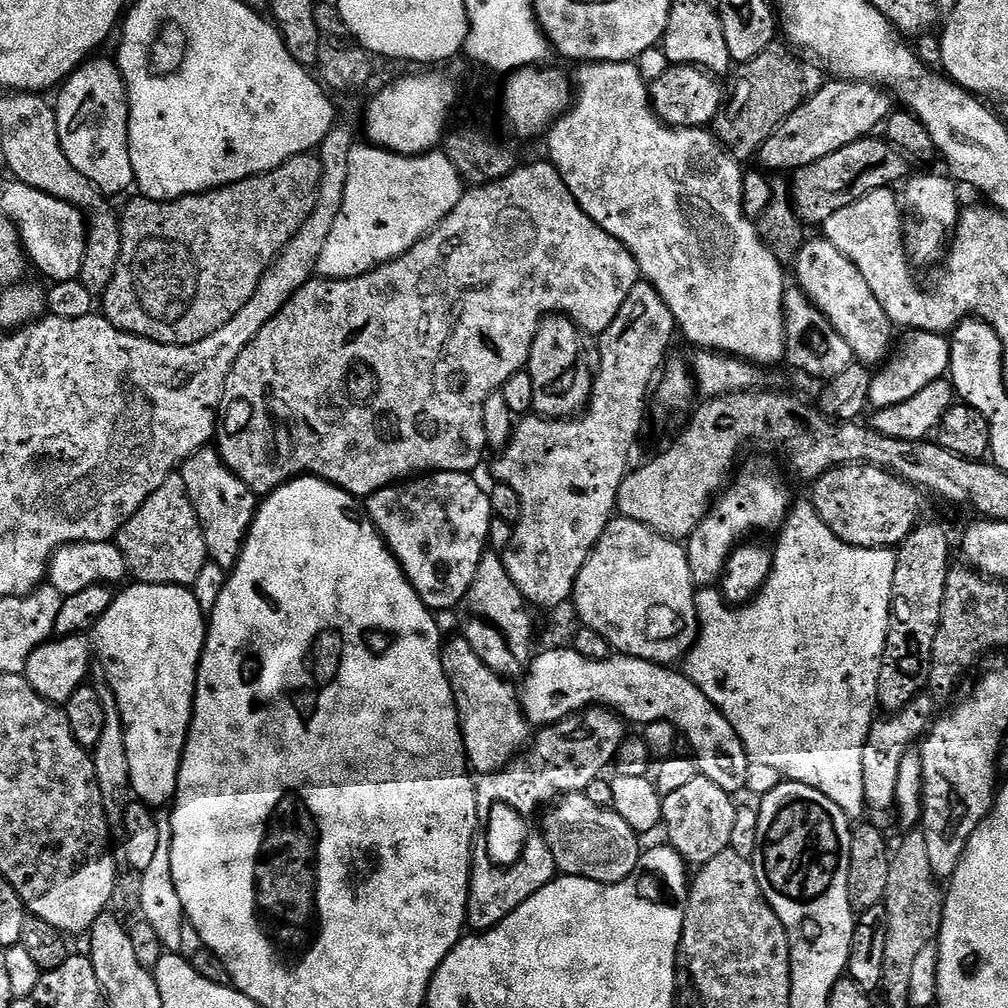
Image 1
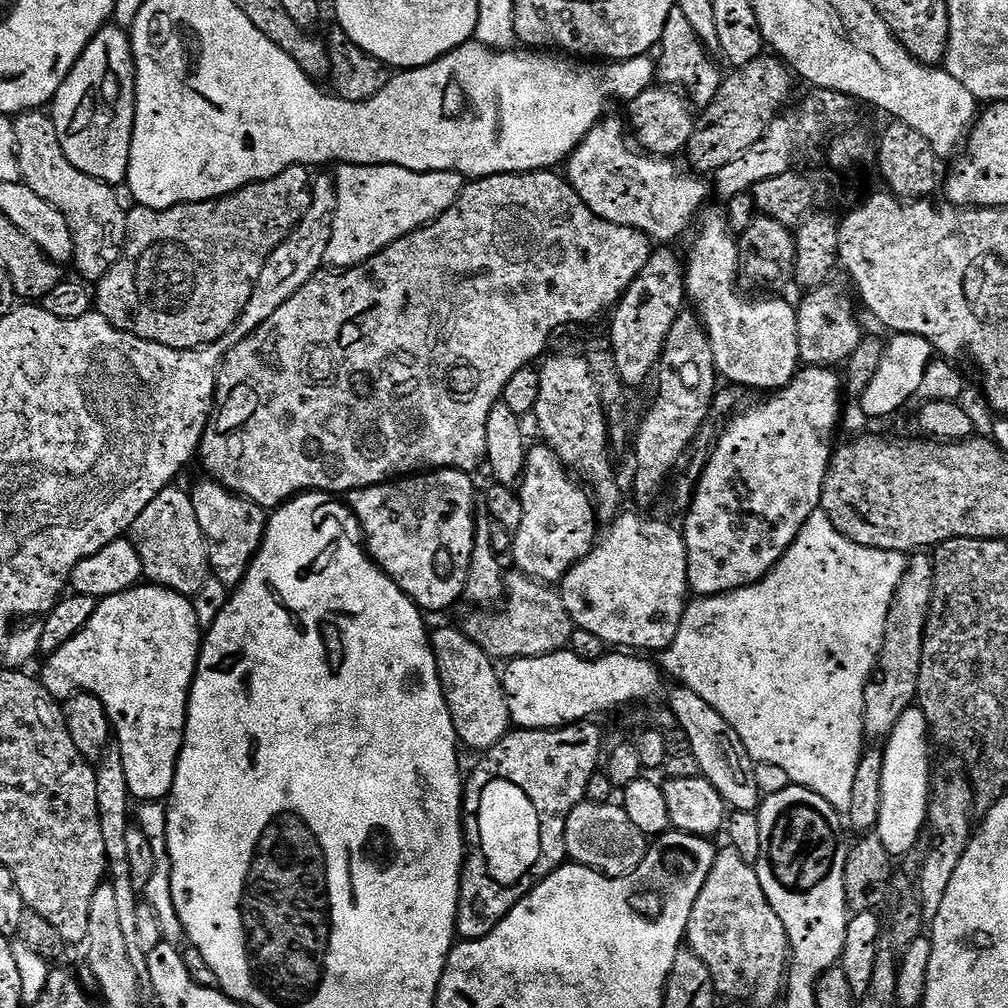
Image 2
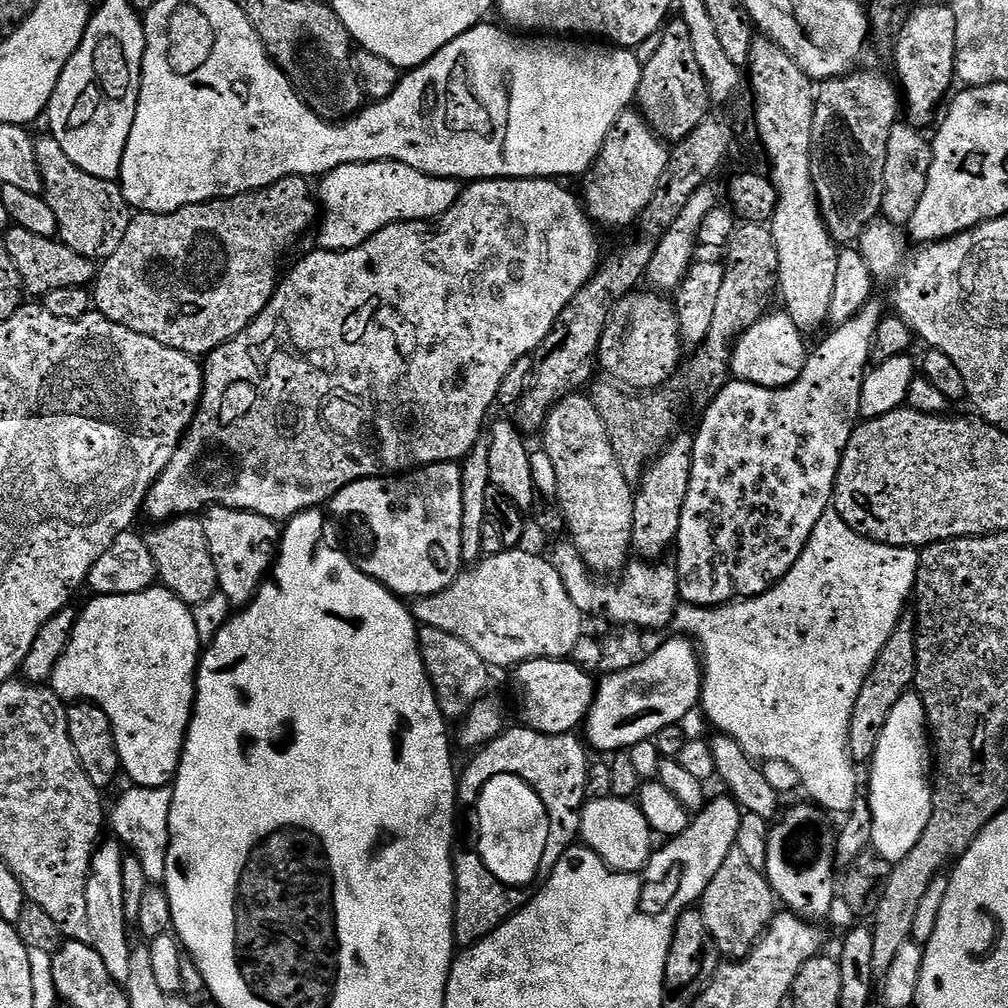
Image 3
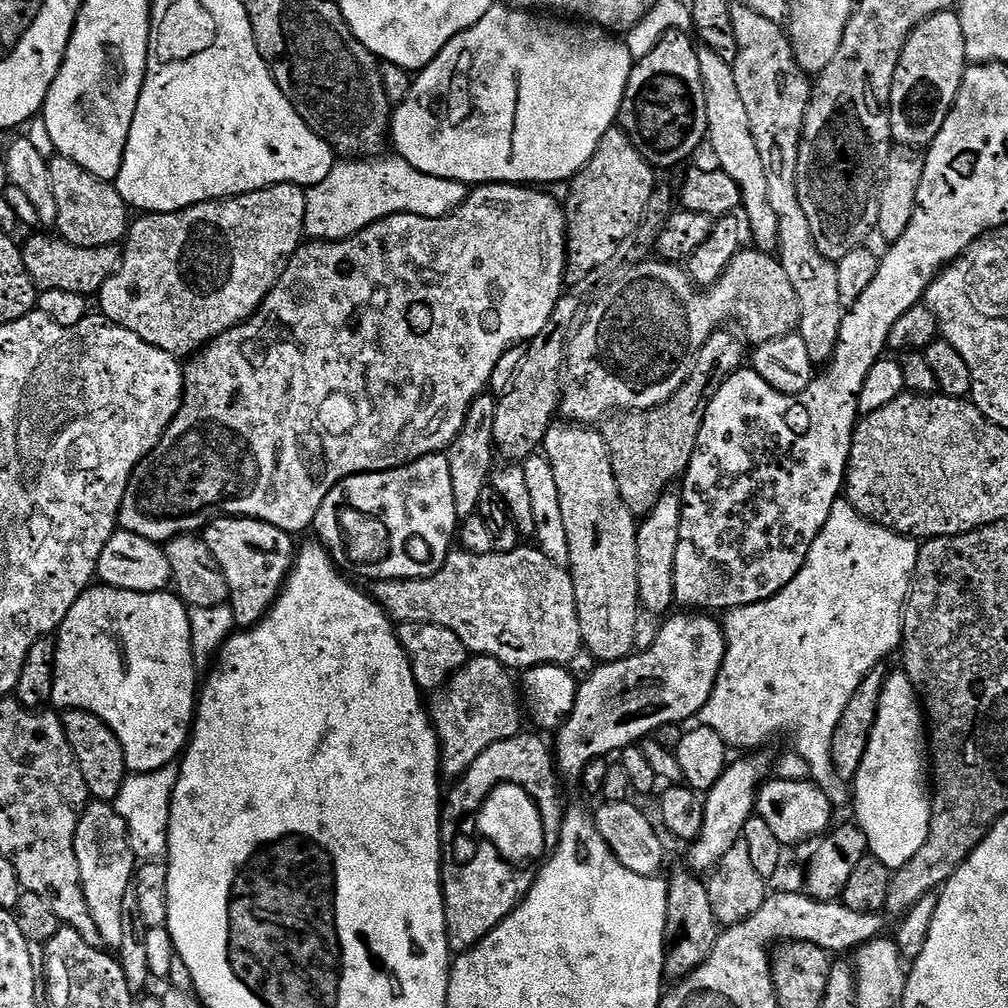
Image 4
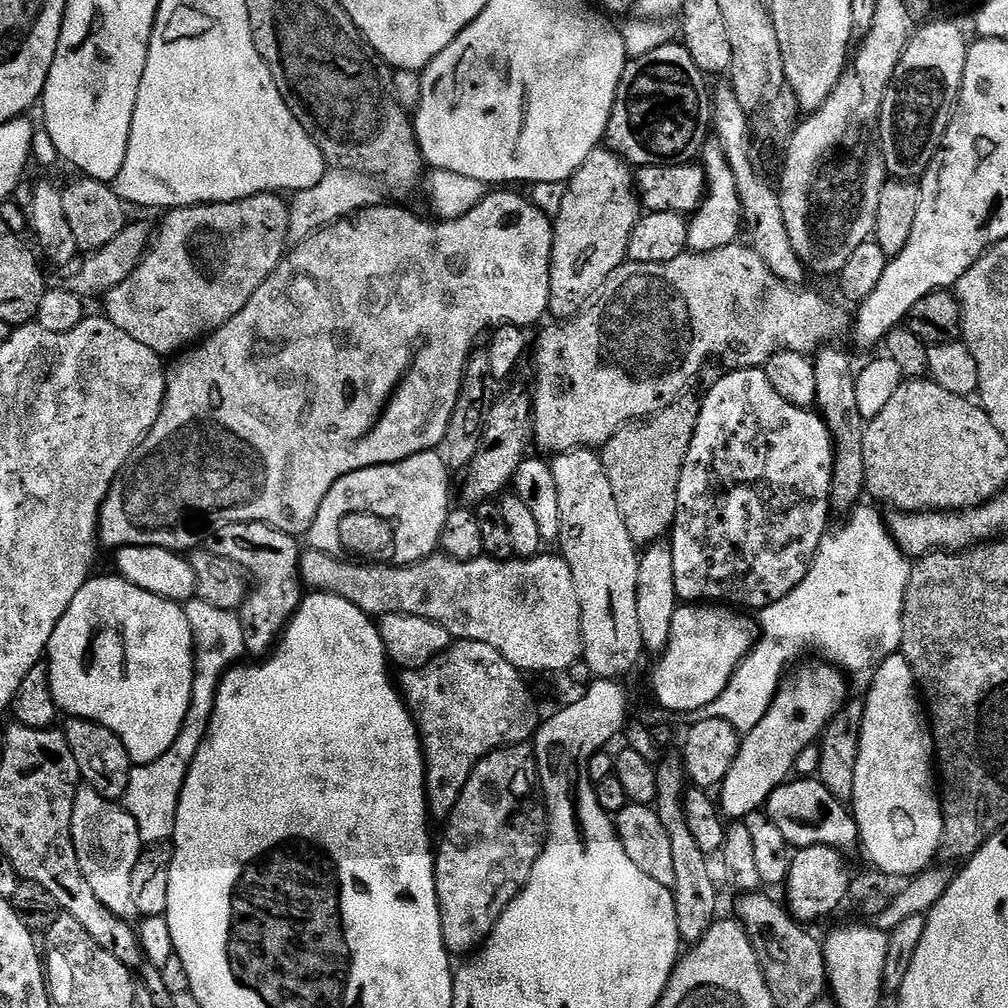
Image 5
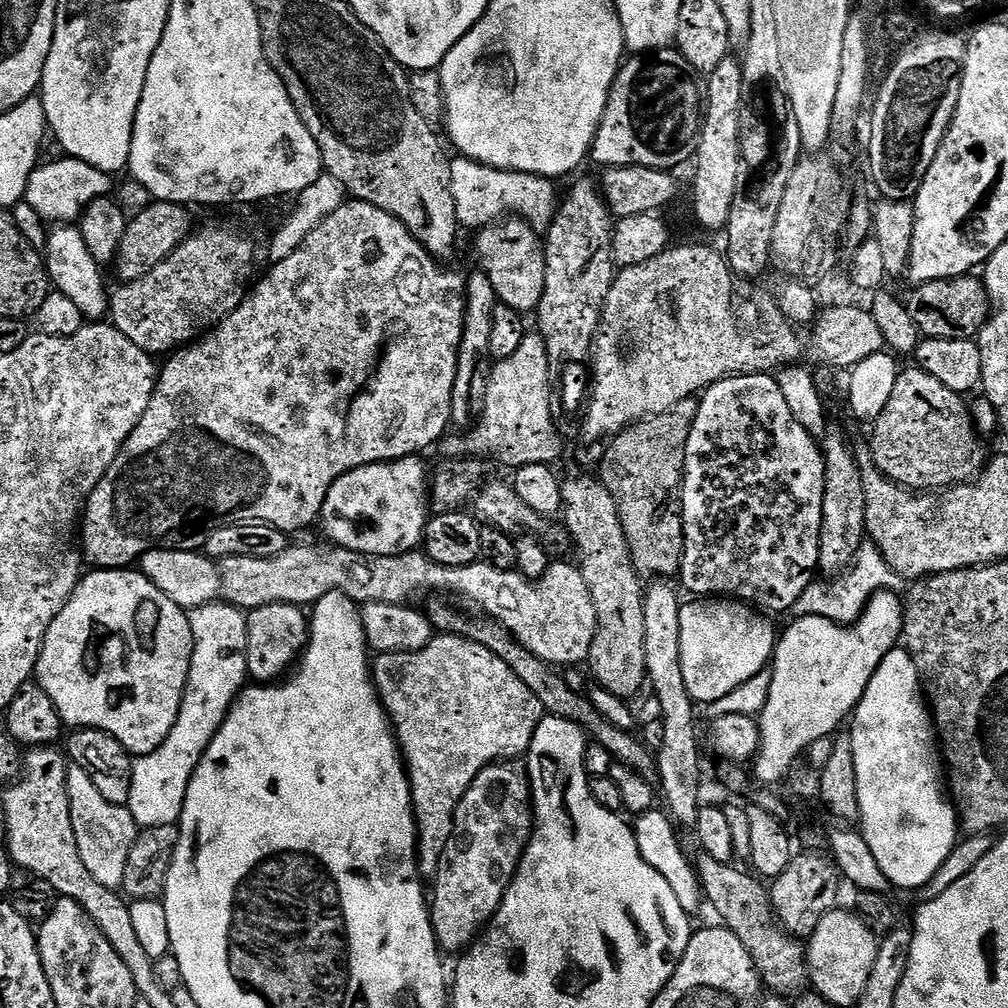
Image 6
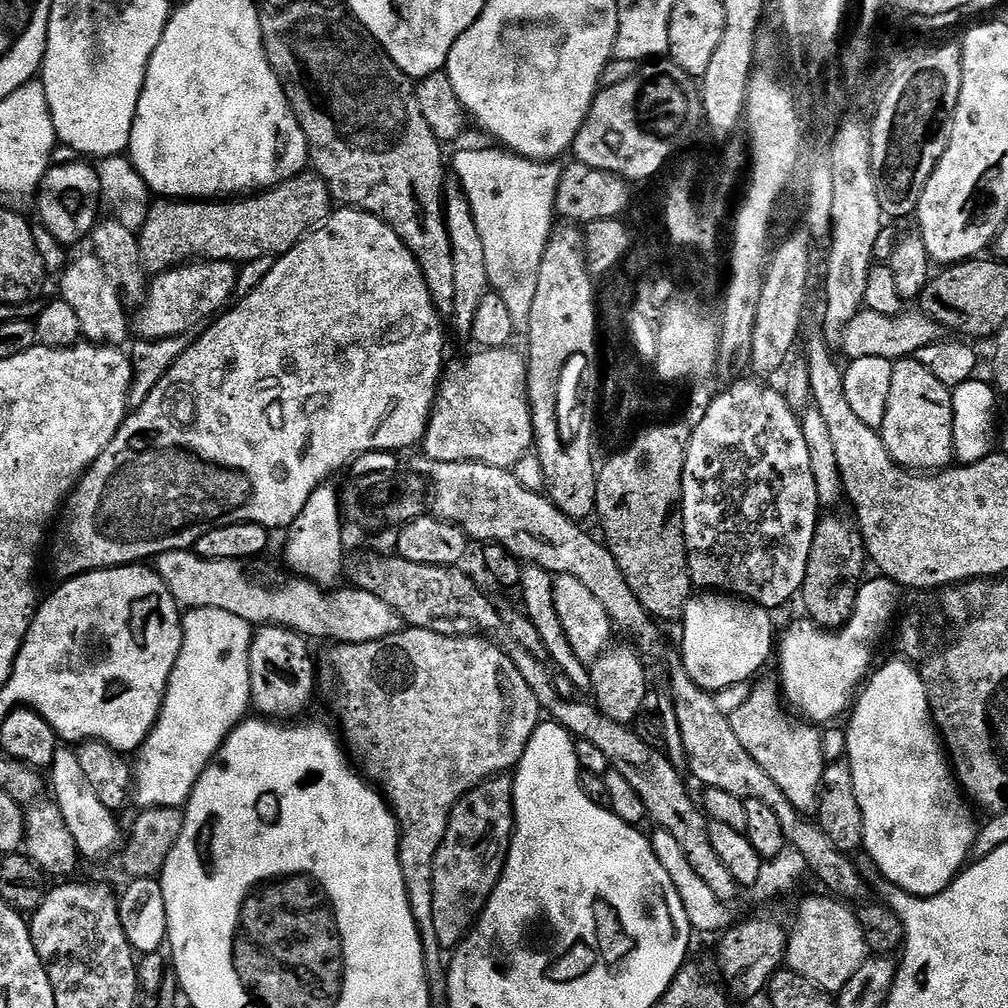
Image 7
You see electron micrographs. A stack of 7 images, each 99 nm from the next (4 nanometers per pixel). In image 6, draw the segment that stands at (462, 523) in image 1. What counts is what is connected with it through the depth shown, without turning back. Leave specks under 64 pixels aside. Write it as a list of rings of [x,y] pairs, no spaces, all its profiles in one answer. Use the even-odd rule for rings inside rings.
[[[419,455],[403,456],[400,460],[383,464],[367,464],[334,481],[324,503],[328,512],[328,520],[324,524],[332,524],[332,532],[327,539],[337,548],[355,552],[364,548],[367,556],[400,556],[403,552],[417,551],[430,519],[430,468],[420,459]]]

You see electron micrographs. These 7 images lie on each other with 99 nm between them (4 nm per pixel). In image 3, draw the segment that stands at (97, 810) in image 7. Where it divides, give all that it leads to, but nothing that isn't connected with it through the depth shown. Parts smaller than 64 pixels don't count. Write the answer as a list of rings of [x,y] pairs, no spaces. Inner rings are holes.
[[[105,839],[92,855],[92,872],[88,876],[86,886],[86,918],[92,947],[96,949],[102,962],[106,962],[106,970],[110,970],[116,983],[122,986],[126,978],[130,978],[130,954],[133,949],[133,945],[128,944],[130,925],[123,909],[122,868],[126,852],[119,840],[107,840]]]

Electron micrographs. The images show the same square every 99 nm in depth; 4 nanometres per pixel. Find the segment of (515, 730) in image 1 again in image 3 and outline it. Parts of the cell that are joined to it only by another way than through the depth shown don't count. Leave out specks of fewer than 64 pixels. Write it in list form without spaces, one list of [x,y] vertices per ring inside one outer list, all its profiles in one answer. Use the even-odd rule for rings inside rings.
[[[421,627],[419,634],[422,662],[432,680],[432,689],[436,691],[436,700],[441,710],[448,718],[463,717],[471,712],[480,697],[489,691],[489,665],[485,664],[482,658],[478,658],[478,654],[474,654],[474,650],[470,650],[470,646],[462,642],[462,638],[446,634],[446,630]]]

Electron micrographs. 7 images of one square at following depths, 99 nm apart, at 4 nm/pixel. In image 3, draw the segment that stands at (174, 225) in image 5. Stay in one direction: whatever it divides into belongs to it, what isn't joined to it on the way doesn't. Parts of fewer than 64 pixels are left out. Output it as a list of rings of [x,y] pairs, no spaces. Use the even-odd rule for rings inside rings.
[[[287,176],[265,188],[256,188],[252,192],[243,192],[237,196],[226,196],[222,200],[207,200],[205,204],[191,204],[173,212],[136,212],[128,221],[126,238],[118,245],[118,250],[110,254],[110,258],[99,265],[94,281],[94,308],[100,315],[110,318],[110,322],[118,322],[118,326],[126,326],[126,330],[134,330],[134,334],[146,334],[146,338],[154,338],[154,342],[162,342],[162,346],[170,346],[170,350],[182,350],[188,356],[207,357],[218,346],[234,339],[253,324],[262,314],[262,310],[276,293],[280,259],[288,252],[288,247],[318,220],[318,200],[307,179],[302,176]]]

